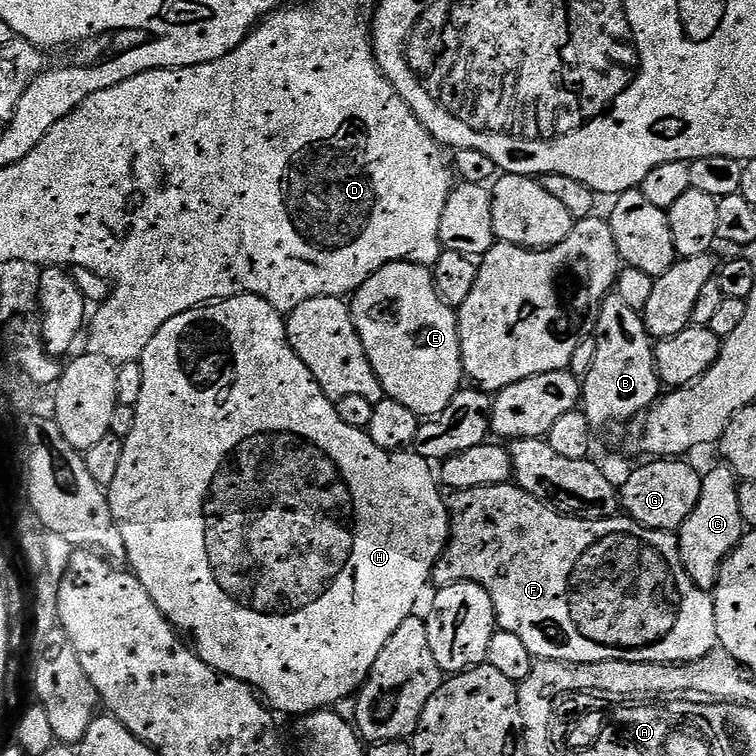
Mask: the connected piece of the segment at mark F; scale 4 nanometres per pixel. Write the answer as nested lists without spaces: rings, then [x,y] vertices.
[[[515,483],[498,486],[482,486],[474,490],[456,492],[450,500],[450,519],[452,535],[448,537],[448,547],[434,566],[431,583],[436,586],[474,582],[490,594],[496,611],[496,622],[501,632],[518,634],[526,650],[537,661],[559,660],[562,664],[601,664],[617,660],[618,662],[654,662],[655,664],[689,664],[706,658],[706,654],[717,651],[718,622],[714,614],[714,602],[709,593],[703,592],[686,574],[680,557],[680,541],[672,532],[663,532],[642,526],[636,520],[629,520],[623,515],[610,517],[607,520],[580,519],[567,515],[549,503],[544,503],[522,490]]]

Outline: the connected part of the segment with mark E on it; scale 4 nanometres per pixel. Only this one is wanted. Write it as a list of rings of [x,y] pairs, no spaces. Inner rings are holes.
[[[403,260],[382,266],[351,297],[350,307],[354,326],[362,338],[362,346],[370,358],[370,366],[374,366],[374,374],[378,374],[378,382],[382,382],[384,396],[394,402],[402,402],[402,406],[414,410],[421,418],[436,416],[461,391],[464,375],[464,359],[460,353],[460,321],[457,309],[450,307],[441,298],[431,271],[423,264],[411,264]]]

